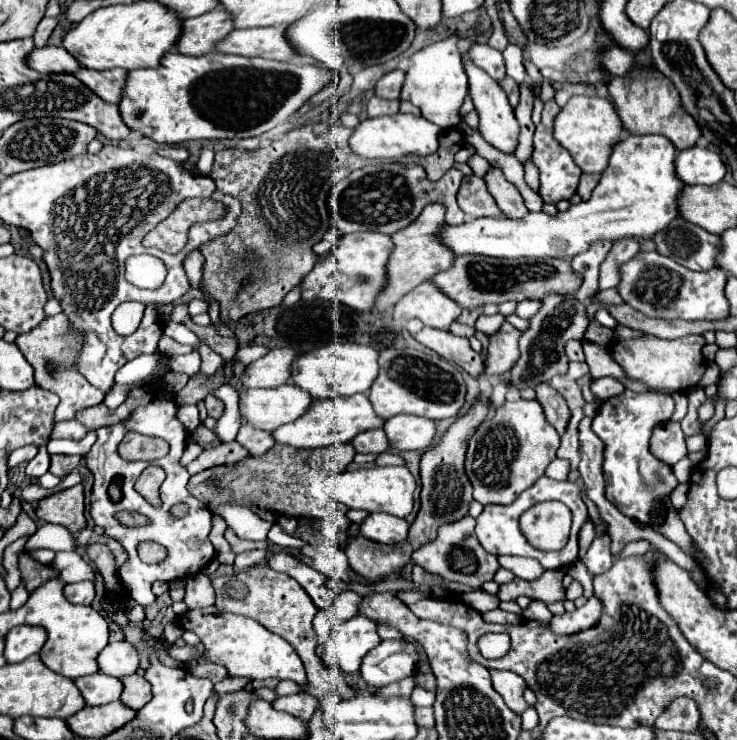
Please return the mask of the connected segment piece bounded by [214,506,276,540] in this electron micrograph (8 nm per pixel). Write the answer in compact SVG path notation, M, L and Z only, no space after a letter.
M222 506L222 510L214 510L214 512L222 514L228 526L234 530L234 534L244 540L266 540L270 528L276 524L262 520L252 510L242 510L240 506Z

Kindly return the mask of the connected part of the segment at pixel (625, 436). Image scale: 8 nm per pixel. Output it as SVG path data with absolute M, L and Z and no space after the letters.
M624 390L602 402L592 428L604 442L604 478L606 478L606 498L628 518L642 524L652 524L652 512L660 500L664 500L676 486L678 480L670 466L656 460L648 452L648 440L652 426L668 422L674 412L672 396L660 396L652 392L632 392Z

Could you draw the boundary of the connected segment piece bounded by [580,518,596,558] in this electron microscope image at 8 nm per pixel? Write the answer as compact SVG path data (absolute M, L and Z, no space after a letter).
M590 518L586 520L586 524L580 528L580 550L582 550L582 554L580 554L580 558L584 556L584 552L588 550L588 546L590 546L590 542L594 540L594 526L592 526L592 522L590 522Z

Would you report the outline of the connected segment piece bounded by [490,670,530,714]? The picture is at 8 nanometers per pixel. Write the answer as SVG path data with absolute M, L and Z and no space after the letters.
M490 670L490 674L492 674L494 690L502 694L506 706L512 712L522 714L524 710L530 708L530 704L522 698L526 682L522 682L522 678L518 674L514 674L514 672L500 672L500 670Z

